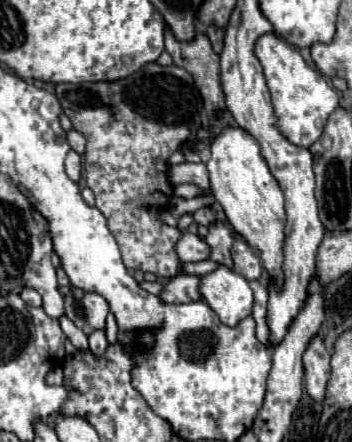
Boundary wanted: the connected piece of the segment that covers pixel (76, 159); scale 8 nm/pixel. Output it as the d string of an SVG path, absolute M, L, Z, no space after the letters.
M70 150L68 156L66 156L66 172L72 180L78 182L80 180L80 170L82 170L82 158L80 158L78 152Z

